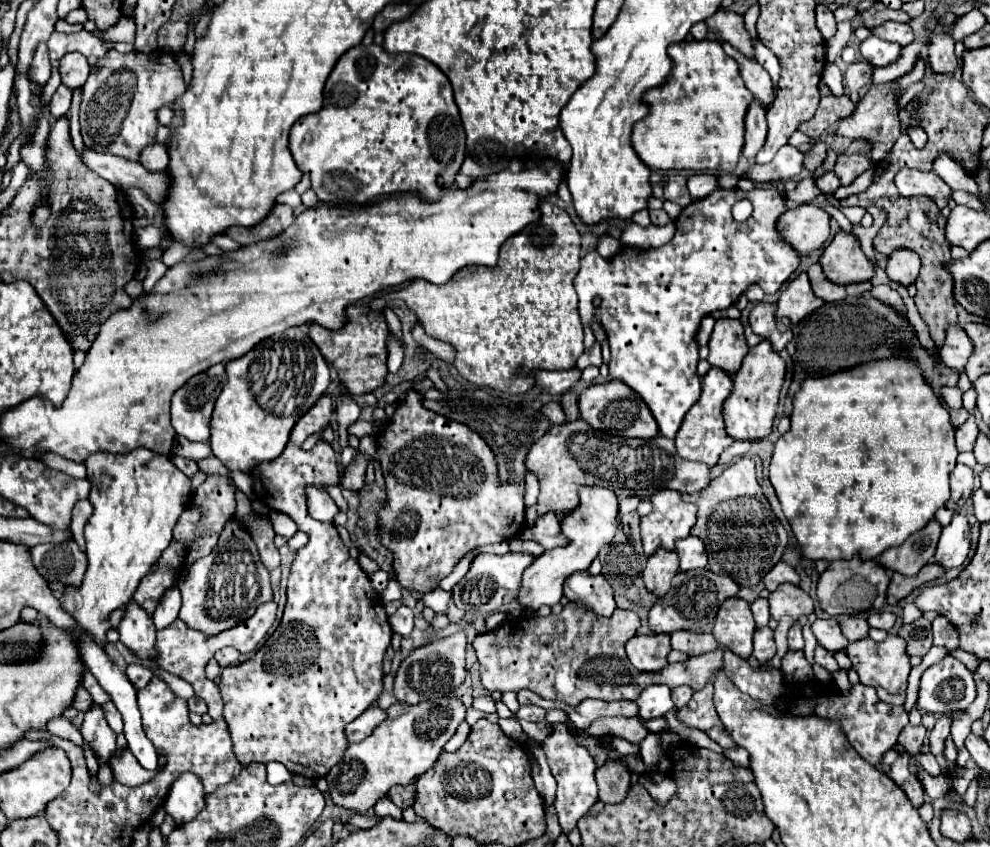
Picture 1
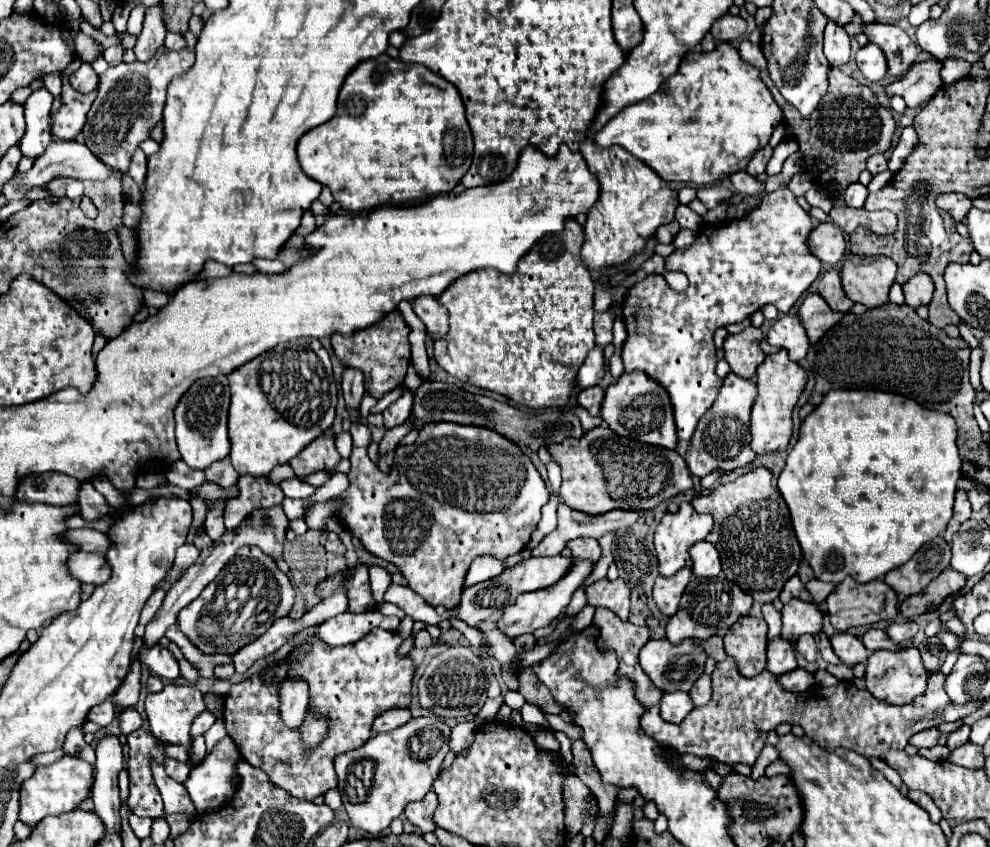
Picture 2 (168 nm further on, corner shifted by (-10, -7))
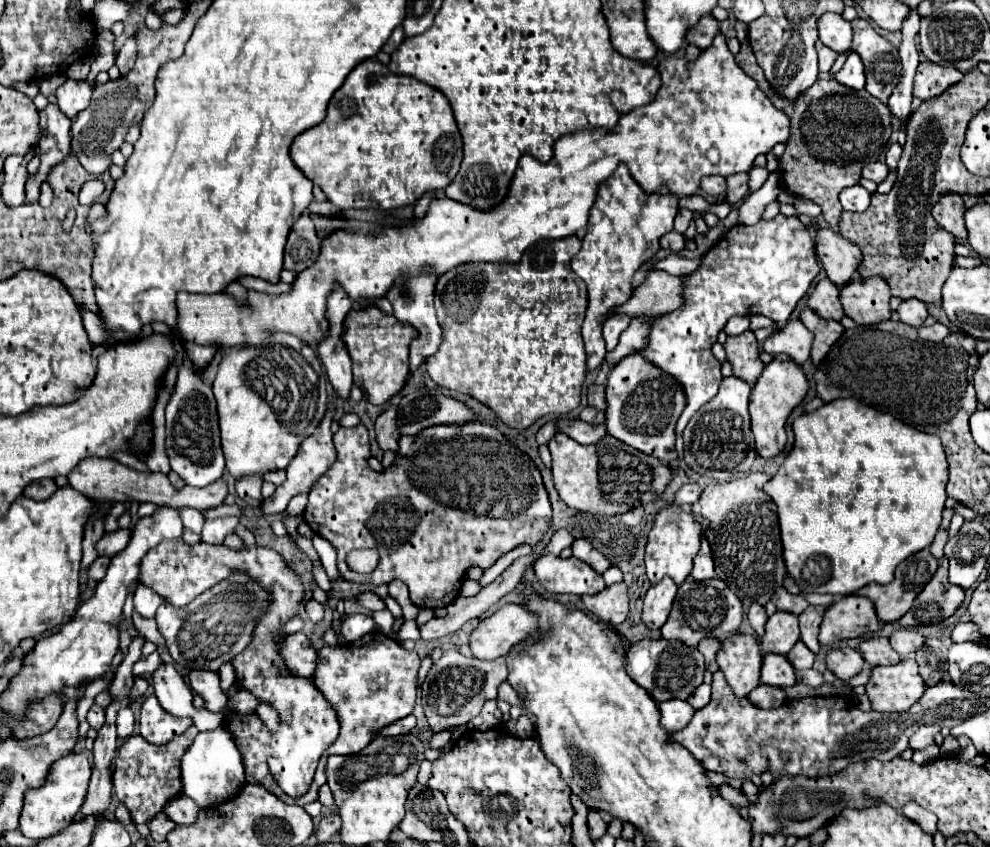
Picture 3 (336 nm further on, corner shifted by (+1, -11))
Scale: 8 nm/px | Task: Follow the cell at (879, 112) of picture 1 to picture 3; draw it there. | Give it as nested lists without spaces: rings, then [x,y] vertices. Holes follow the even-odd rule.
[[[930,60],[920,62],[916,80],[914,80],[914,96],[920,100],[930,100],[934,96],[940,96],[946,88],[954,86],[962,80],[962,72],[956,68],[940,66]]]

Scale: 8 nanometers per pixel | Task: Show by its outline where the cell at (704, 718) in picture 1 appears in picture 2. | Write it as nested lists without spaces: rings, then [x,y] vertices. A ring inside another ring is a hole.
[[[725,658],[723,662],[717,662],[711,674],[713,696],[707,706],[693,708],[681,724],[661,720],[659,708],[655,706],[643,712],[641,728],[659,746],[671,752],[711,756],[713,760],[725,764],[741,762],[753,766],[763,748],[763,740],[757,736],[757,732],[775,730],[775,726],[781,722],[803,726],[807,730],[807,736],[811,736],[825,750],[835,750],[837,746],[841,746],[865,758],[881,758],[889,750],[905,750],[913,734],[925,728],[933,728],[941,722],[955,722],[969,712],[969,708],[955,708],[949,702],[943,680],[945,676],[941,672],[935,672],[927,682],[925,694],[919,696],[915,704],[893,706],[887,700],[877,700],[871,692],[859,690],[849,682],[839,682],[829,688],[819,686],[821,696],[809,690],[801,694],[789,692],[767,670],[753,678],[745,678],[739,674],[735,660]]]

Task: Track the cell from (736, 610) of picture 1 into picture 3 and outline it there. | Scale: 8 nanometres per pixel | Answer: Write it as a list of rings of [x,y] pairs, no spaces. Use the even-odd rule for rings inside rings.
[[[750,634],[728,636],[722,642],[716,662],[736,696],[746,698],[756,686],[760,686],[762,652],[754,636]]]

